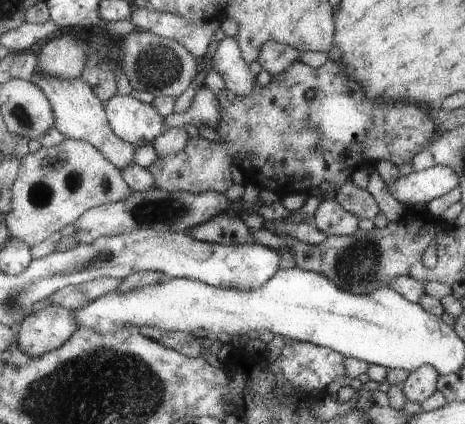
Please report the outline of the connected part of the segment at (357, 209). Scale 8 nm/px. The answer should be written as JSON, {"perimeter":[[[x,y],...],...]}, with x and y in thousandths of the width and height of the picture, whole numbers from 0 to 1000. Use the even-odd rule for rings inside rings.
{"perimeter":[[[755,427],[731,443],[720,467],[746,498],[755,498],[772,517],[802,519],[817,500],[813,479],[796,450],[761,439]]]}

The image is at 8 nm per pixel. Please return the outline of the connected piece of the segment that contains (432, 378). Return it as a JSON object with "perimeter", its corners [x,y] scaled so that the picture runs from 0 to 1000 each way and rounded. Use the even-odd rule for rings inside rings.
{"perimeter":[[[925,861],[888,873],[862,906],[873,939],[901,950],[925,939],[940,920],[944,887],[942,875]]]}

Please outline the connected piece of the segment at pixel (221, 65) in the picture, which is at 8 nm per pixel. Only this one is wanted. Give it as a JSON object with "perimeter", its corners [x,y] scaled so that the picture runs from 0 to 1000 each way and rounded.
{"perimeter":[[[484,87],[471,99],[454,151],[477,179],[486,210],[503,222],[542,217],[551,182],[538,170],[535,151],[520,137],[520,120],[503,87]]]}

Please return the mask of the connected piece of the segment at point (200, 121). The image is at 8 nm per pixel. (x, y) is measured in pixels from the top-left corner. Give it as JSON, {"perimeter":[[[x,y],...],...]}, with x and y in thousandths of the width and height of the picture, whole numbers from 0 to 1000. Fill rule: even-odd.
{"perimeter":[[[437,196],[422,212],[422,224],[409,255],[396,264],[363,269],[353,283],[353,302],[391,300],[396,292],[417,292],[417,297],[460,297],[473,288],[473,241],[465,215],[452,210],[443,196]]]}

